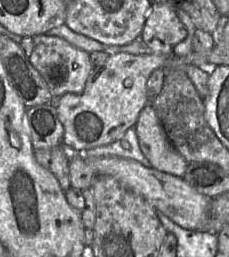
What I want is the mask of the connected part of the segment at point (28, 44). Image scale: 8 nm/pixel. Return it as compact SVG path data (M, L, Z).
M48 34L24 37L19 43L31 64L39 71L49 87L54 100L66 93L81 94L94 66L90 53L75 47L58 36Z

